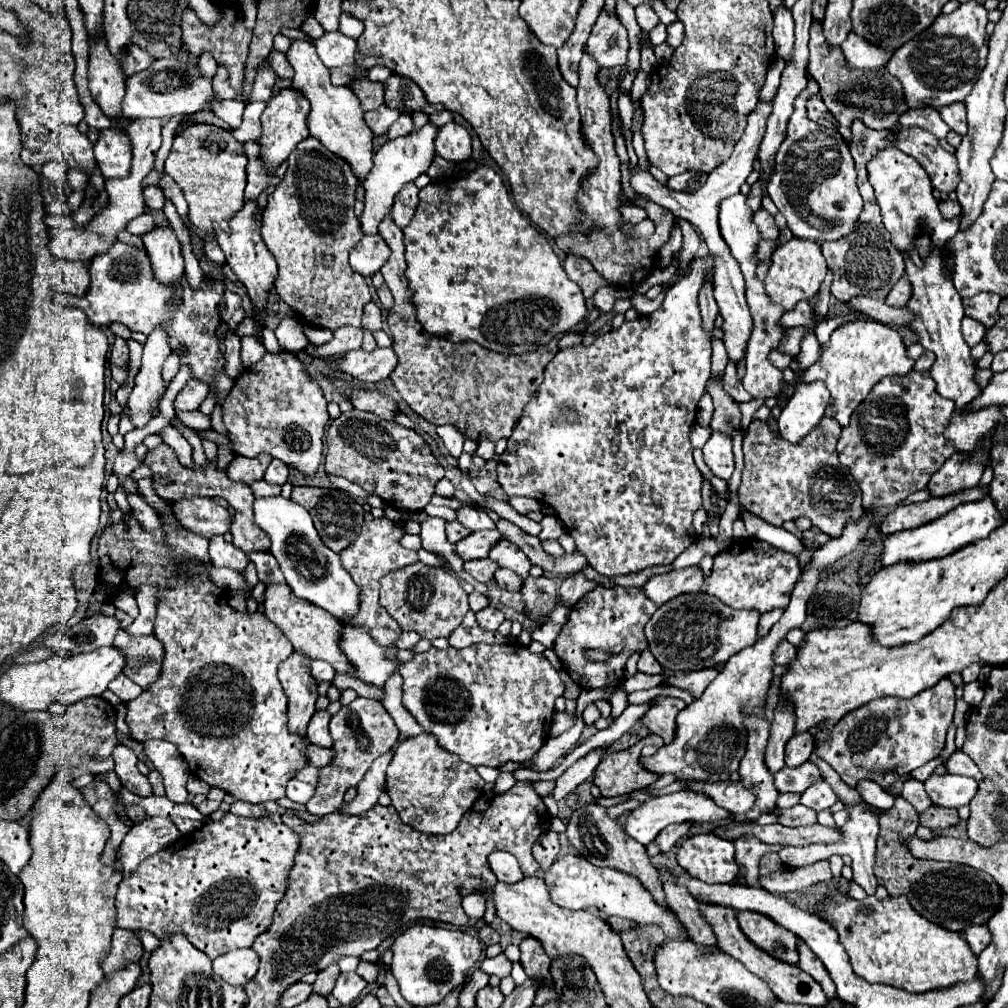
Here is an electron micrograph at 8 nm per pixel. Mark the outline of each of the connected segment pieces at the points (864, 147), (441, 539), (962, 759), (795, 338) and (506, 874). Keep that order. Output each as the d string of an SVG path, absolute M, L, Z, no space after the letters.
M862 120L852 122L852 140L850 140L850 152L856 162L858 170L858 188L864 200L874 198L874 190L868 182L868 170L866 164L884 148L896 146L896 134L894 130L874 130L868 128Z
M426 518L422 522L422 532L420 532L420 538L422 538L422 544L424 544L424 550L430 550L430 552L436 552L436 554L442 554L450 566L456 570L456 572L464 572L460 558L456 558L454 550L452 550L452 544L446 542L446 536L444 536L444 524L446 520L442 518Z
M954 750L948 760L944 760L944 768L948 774L960 774L960 776L972 776L976 780L980 780L980 770L978 766L972 762L972 758L962 752L962 750Z
M814 322L814 324L810 324L810 326L796 326L796 328L788 328L788 330L786 330L786 334L782 336L780 344L778 344L778 350L780 350L782 354L798 356L802 338L804 338L808 332L812 332L812 330L814 330L814 326L816 326L816 322Z
M492 852L488 856L488 864L492 866L492 872L496 874L498 882L514 884L514 882L520 882L524 878L520 864L516 862L516 858L512 858L510 852Z

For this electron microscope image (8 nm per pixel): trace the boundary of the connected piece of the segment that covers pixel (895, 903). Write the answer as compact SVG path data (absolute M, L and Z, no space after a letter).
M830 890L830 896L816 908L816 914L838 932L854 972L872 984L886 984L920 994L952 986L960 980L972 980L978 974L978 958L962 934L926 920L904 896L888 896L884 900L866 896L864 900L854 900L840 890Z

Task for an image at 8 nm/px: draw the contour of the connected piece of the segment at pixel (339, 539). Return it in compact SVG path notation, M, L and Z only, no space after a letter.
M294 486L292 490L292 500L300 502L314 520L314 526L322 538L322 542L334 550L340 552L344 550L344 546L348 546L350 542L354 542L356 534L360 534L362 528L362 520L364 520L364 508L350 498L346 492L342 490L332 490L332 488L312 488L312 486Z

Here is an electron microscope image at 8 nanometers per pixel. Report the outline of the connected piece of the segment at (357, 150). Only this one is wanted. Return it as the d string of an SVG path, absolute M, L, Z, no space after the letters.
M294 40L290 50L286 52L288 62L294 68L292 86L300 90L310 100L310 116L308 128L314 138L318 138L328 150L340 154L346 162L350 162L352 172L358 180L362 180L372 168L372 130L364 122L364 110L360 106L358 96L348 86L334 86L330 80L330 70L320 62L314 46L310 42Z

